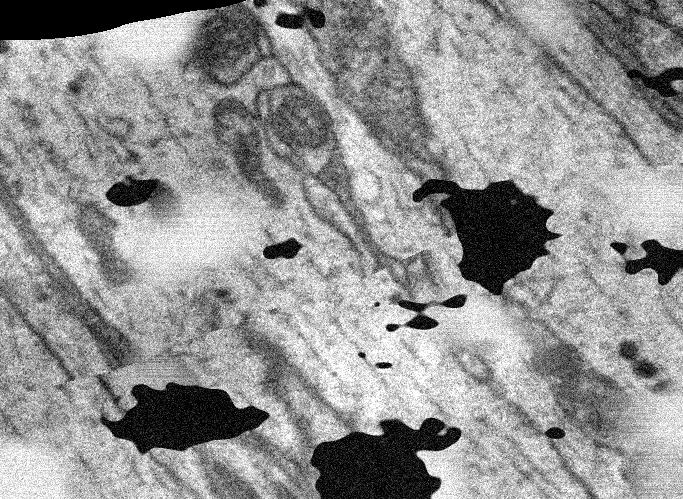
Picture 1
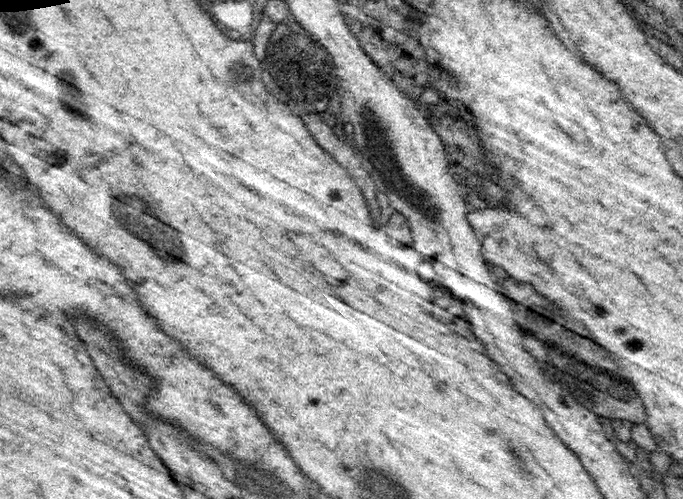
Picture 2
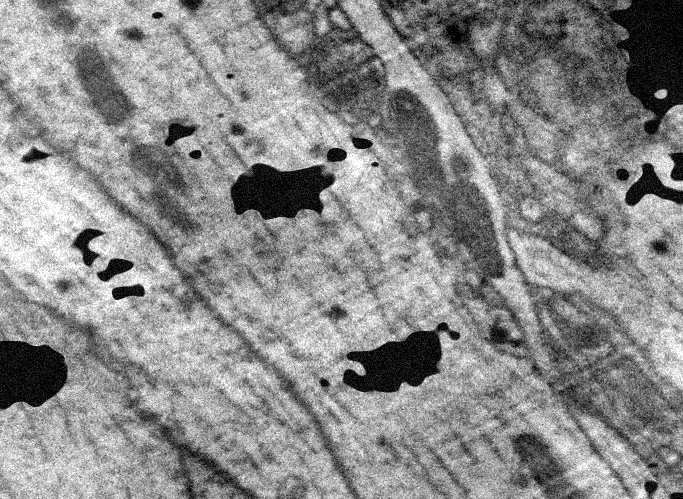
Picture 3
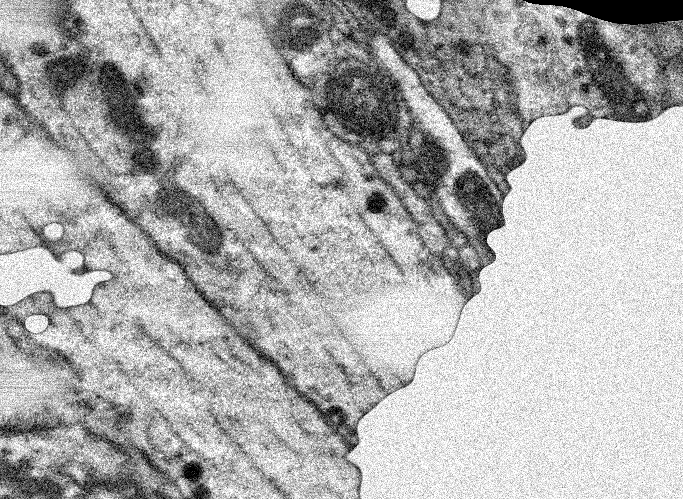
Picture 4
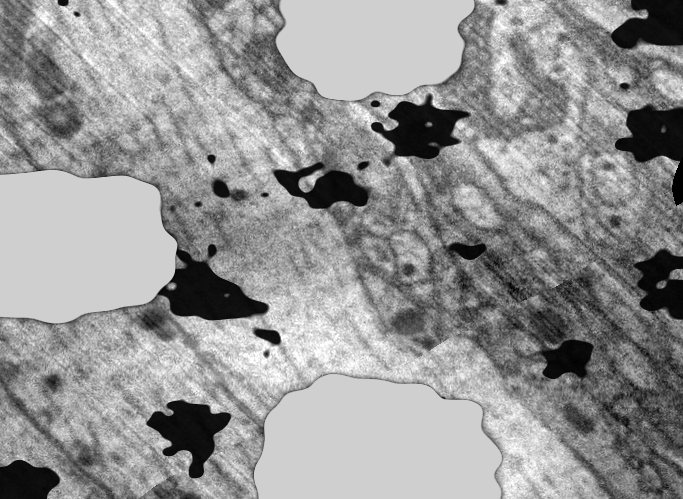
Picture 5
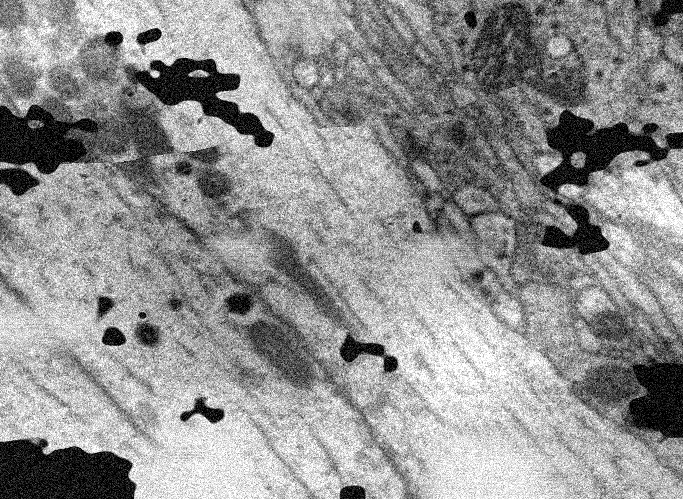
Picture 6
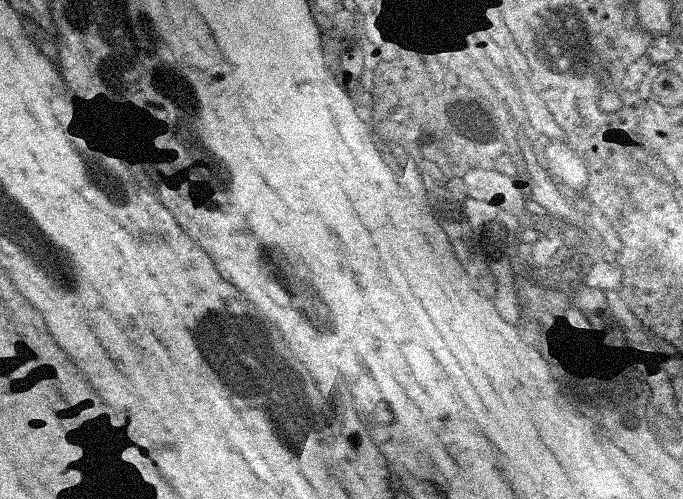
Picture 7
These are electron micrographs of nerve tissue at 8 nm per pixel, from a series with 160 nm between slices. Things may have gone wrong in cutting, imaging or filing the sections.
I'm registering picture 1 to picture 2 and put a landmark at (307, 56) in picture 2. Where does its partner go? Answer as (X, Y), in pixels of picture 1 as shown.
(304, 108)

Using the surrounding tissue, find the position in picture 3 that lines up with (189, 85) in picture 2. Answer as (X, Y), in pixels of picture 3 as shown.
(240, 95)

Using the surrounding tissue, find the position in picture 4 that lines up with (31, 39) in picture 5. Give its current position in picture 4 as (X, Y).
(114, 89)

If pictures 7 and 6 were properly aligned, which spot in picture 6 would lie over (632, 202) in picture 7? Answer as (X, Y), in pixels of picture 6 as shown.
(621, 196)

